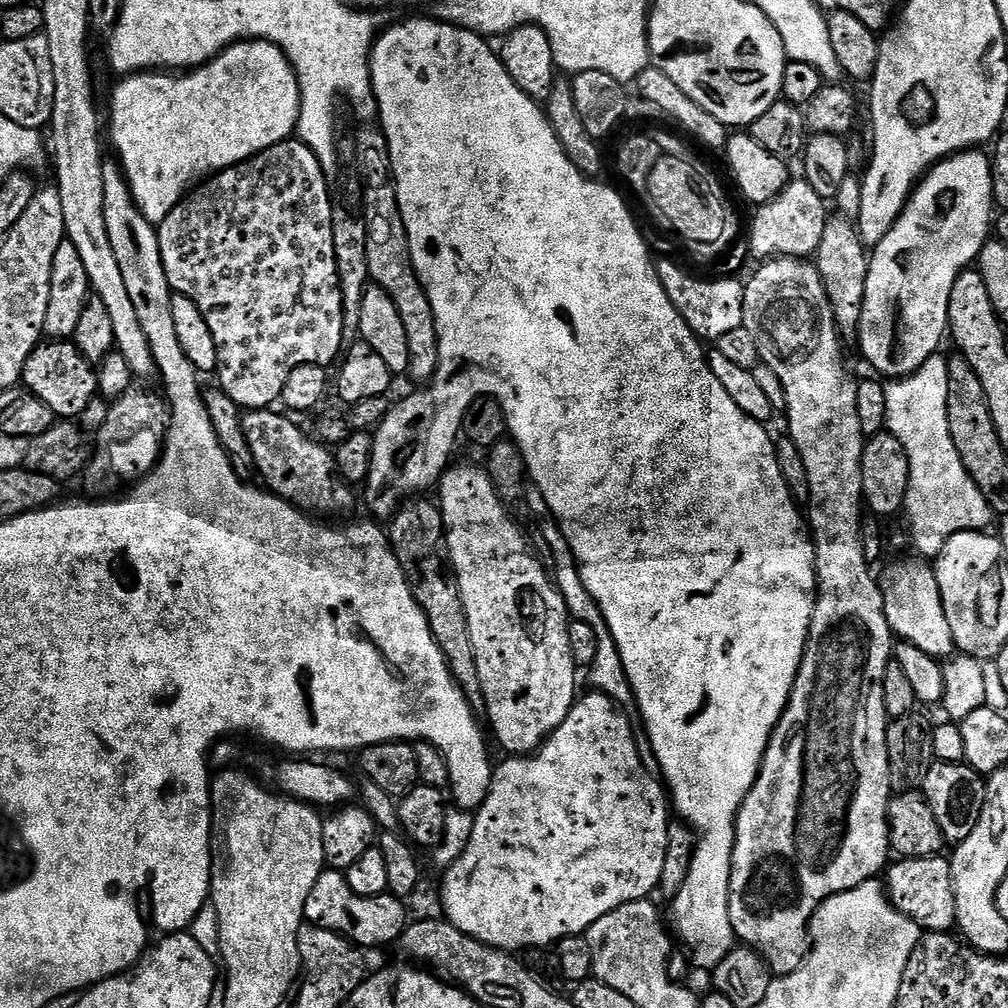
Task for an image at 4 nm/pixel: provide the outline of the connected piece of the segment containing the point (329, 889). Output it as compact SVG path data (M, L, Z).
M335 870L321 872L310 898L306 898L304 919L309 924L317 924L331 932L337 932L351 940L357 948L380 948L383 944L395 945L400 935L410 923L408 912L404 909L405 901L399 896L385 894L382 896L359 896L350 890L347 875Z

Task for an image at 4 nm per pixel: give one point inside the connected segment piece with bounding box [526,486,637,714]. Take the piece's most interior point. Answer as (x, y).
(607, 675)

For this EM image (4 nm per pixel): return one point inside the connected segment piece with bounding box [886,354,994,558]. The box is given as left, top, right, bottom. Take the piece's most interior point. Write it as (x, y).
(943, 500)

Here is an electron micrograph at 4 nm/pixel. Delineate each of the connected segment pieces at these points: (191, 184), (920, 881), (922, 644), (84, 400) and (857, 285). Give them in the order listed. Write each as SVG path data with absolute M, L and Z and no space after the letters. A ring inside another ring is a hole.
M242 40L239 44L232 44L208 64L201 64L200 67L185 71L183 74L153 70L137 72L123 77L119 82L121 84L112 92L112 144L120 155L118 163L124 170L124 176L128 180L138 210L142 210L142 214L154 226L159 226L170 214L170 210L174 210L174 206L178 206L180 201L201 182L215 176L224 168L249 160L251 156L258 155L262 150L270 150L270 146L278 146L296 132L296 123L300 121L300 87L296 71L292 69L292 63L286 58L283 50L277 44L265 40Z
M943 855L917 860L897 859L887 869L888 899L904 916L909 916L922 930L951 933L956 928L956 903L952 881L952 861Z
M912 554L909 560L896 560L884 573L879 573L878 583L888 625L903 643L918 646L918 650L937 658L948 658L953 655L956 643L950 634L950 622L946 622L946 610L942 606L935 567L927 559Z
M53 339L36 345L24 367L22 384L35 396L42 398L42 402L46 402L46 406L50 406L58 418L78 418L98 394L96 373L93 361L83 356L75 344Z
M833 215L826 222L822 242L818 242L814 263L822 278L826 298L830 298L836 326L840 329L840 335L845 341L855 341L858 336L864 295L866 294L866 274L868 273L869 259L870 252L860 236L859 227L844 216Z

